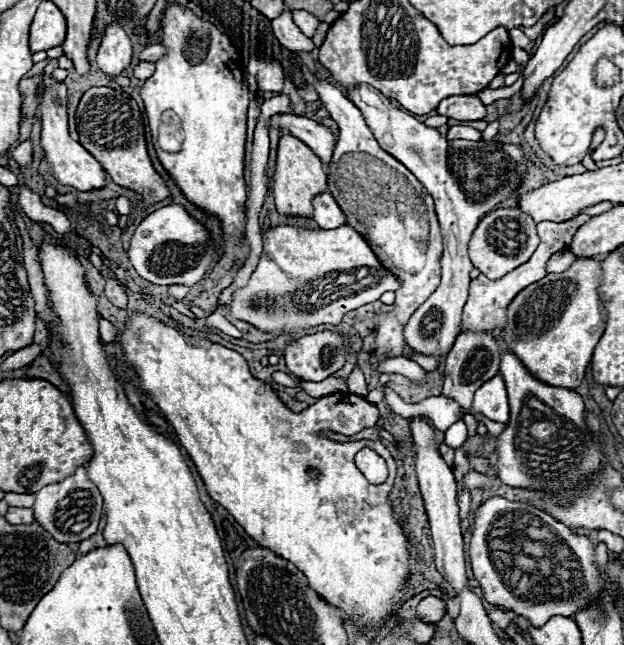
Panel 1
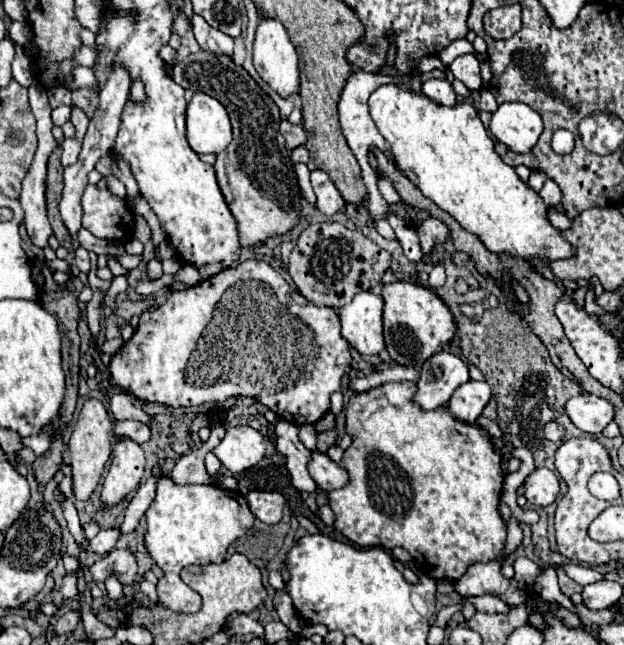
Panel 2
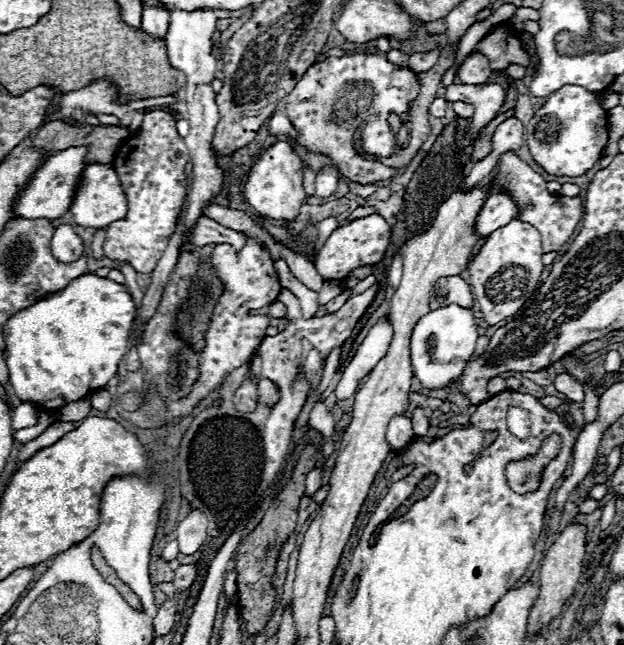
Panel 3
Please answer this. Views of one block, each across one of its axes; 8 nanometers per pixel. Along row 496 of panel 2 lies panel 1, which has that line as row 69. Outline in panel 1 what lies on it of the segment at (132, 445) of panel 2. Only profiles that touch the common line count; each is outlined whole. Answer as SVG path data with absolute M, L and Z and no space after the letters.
M112 22L104 28L104 36L96 54L100 70L108 76L118 76L124 72L132 60L132 42L124 28L118 22Z

